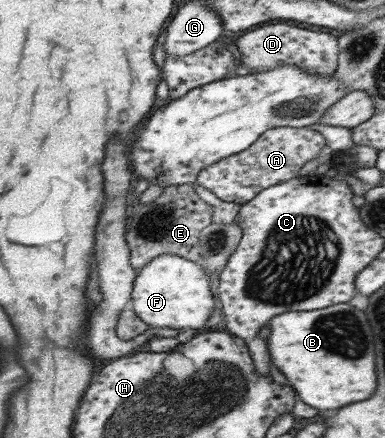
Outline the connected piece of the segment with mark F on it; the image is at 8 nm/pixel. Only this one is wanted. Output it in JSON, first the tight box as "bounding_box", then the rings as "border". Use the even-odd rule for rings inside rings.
{"bounding_box":[132,254,218,336],"border":[[[177,254],[158,258],[140,271],[132,300],[134,311],[148,326],[187,329],[187,336],[209,330],[206,323],[218,307],[212,293],[212,280],[202,263]]]}

